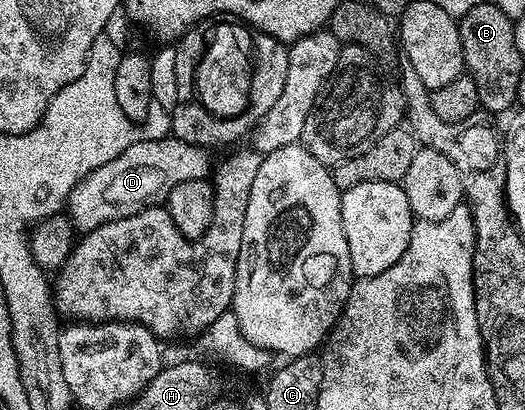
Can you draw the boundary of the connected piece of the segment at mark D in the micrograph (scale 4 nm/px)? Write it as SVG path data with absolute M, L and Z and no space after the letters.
M177 135L154 141L139 139L131 147L127 147L123 155L115 155L111 163L103 163L103 167L95 167L91 175L87 175L75 186L67 202L67 214L71 224L78 234L84 235L90 233L95 227L103 227L108 221L127 219L127 215L135 215L153 205L161 205L169 196L171 187L184 183L186 179L206 179L210 176L209 153L210 150L206 146L192 145L181 140Z

